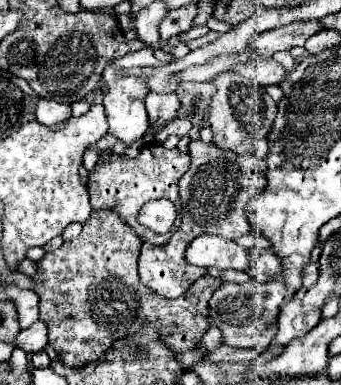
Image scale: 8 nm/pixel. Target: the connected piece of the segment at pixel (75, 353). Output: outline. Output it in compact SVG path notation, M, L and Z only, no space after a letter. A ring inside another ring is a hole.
M104 209L92 213L92 217L84 223L80 237L66 241L60 249L46 253L36 263L36 273L32 275L32 281L36 283L34 291L40 297L40 319L48 327L50 345L56 349L66 367L84 367L90 361L98 361L112 347L114 341L140 333L140 329L146 323L158 327L158 335L166 339L166 347L170 347L174 353L196 349L202 335L208 331L208 299L222 285L222 281L204 275L194 285L190 285L184 297L166 299L140 283L138 277L140 247L142 247L140 237L120 219L120 215Z

